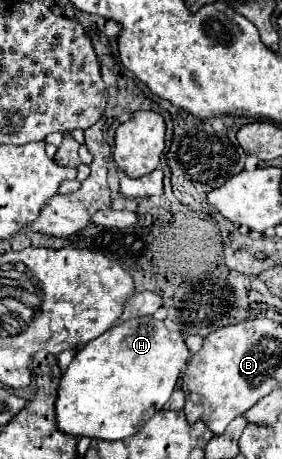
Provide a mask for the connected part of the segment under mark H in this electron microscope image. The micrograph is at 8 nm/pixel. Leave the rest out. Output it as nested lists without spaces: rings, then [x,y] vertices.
[[[141,316],[115,324],[99,338],[87,342],[77,352],[69,368],[63,372],[55,402],[59,430],[73,436],[89,436],[103,440],[121,440],[135,434],[139,430],[139,424],[149,420],[171,398],[173,388],[189,360],[189,354],[191,352],[185,344],[183,332],[169,330],[163,320],[157,320],[153,316]]]

